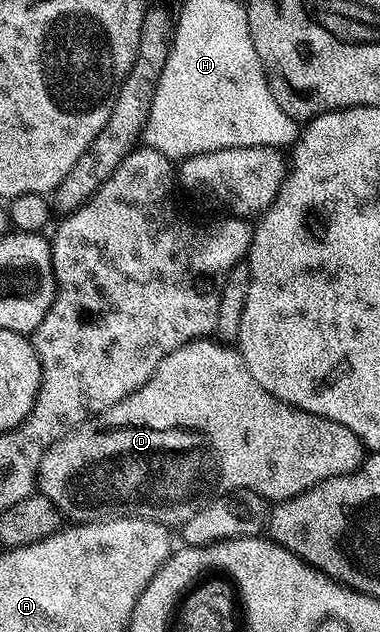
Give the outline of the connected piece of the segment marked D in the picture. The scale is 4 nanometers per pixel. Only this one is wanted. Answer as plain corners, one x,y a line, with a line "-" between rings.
206,337
197,338
194,342
169,352
169,356
165,356
165,360
161,360
161,364
157,364
153,376
149,376
149,380
145,380
145,384
141,384
141,388
137,388
137,392
125,396
125,400
113,404
113,408
96,414
87,422
82,422
65,437
58,438
47,449
41,460
37,490
38,493
46,496
59,514
71,524
97,522
100,521
101,516
106,516
107,518
144,518
161,522
168,528
179,528
182,527
185,520
189,520
189,516
193,516
193,512
197,512
208,500
219,494
228,494
234,490
252,490
272,503
284,502
286,498
292,498
317,484
321,484
321,480
352,474
363,463
364,457
363,441
353,432
349,432
349,428
345,428
345,424
337,424
337,420
329,420
325,416
317,416
313,412
299,410
296,406
290,406
289,403
281,401
277,396
265,392
265,388
261,388
261,384
257,384
257,380
253,380
253,372
249,372
245,360
234,345
224,344
222,341

